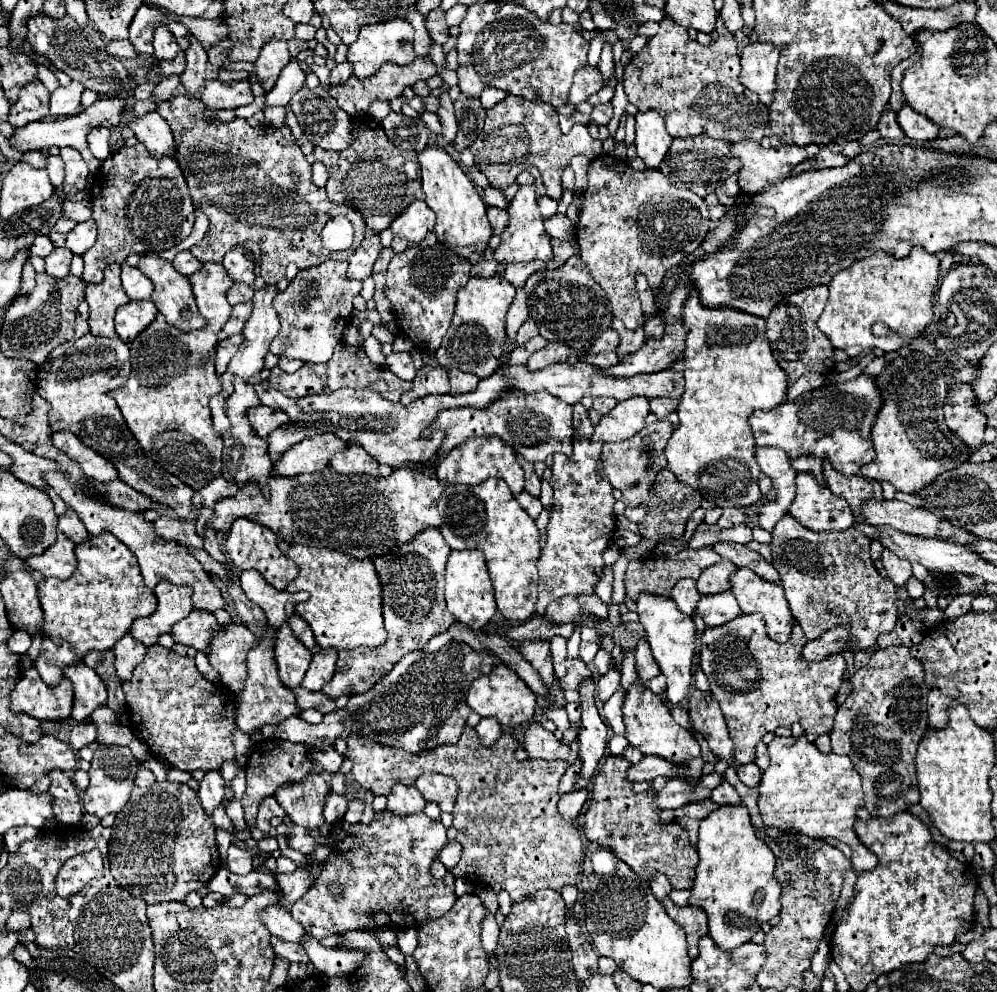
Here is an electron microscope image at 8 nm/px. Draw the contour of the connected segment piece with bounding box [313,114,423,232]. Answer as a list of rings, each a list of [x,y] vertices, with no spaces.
[[[369,114],[353,118],[353,138],[355,142],[343,152],[329,152],[315,148],[315,158],[323,162],[329,170],[327,198],[335,204],[353,204],[365,218],[373,232],[389,228],[389,224],[399,216],[409,202],[423,198],[421,192],[421,168],[417,164],[415,152],[405,152],[395,148],[385,136],[381,124]]]

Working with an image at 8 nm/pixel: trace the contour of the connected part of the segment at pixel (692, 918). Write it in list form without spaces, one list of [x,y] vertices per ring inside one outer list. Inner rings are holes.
[[[669,898],[663,900],[663,906],[665,906],[667,914],[685,930],[689,958],[695,960],[697,954],[699,954],[697,942],[699,942],[699,938],[707,936],[707,916],[705,916],[705,912],[701,908],[695,908],[695,906],[675,906]]]

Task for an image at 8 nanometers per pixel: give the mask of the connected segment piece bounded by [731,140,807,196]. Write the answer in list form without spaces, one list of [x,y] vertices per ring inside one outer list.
[[[743,140],[731,146],[731,152],[743,162],[739,172],[739,186],[747,194],[757,194],[761,188],[783,180],[791,174],[793,166],[801,160],[807,160],[807,154],[799,146],[781,146],[781,148],[761,148],[759,142]]]

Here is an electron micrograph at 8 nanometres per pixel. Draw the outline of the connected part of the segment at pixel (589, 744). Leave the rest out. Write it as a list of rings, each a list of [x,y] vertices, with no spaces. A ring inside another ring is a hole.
[[[585,680],[581,682],[581,688],[579,688],[579,694],[581,694],[581,730],[579,730],[579,758],[581,758],[581,770],[579,770],[579,778],[575,780],[575,786],[573,790],[579,790],[579,788],[585,788],[601,758],[603,758],[603,752],[605,752],[605,746],[607,746],[607,726],[605,722],[601,720],[599,712],[597,712],[597,706],[595,706],[595,684],[593,680]]]

